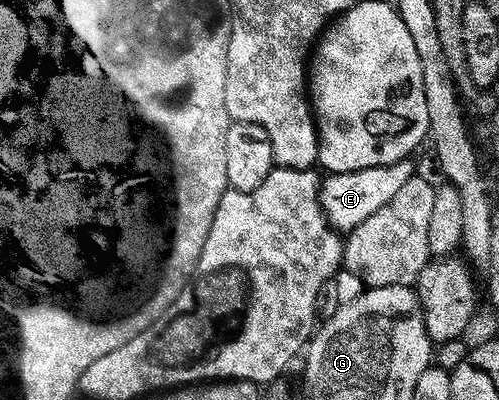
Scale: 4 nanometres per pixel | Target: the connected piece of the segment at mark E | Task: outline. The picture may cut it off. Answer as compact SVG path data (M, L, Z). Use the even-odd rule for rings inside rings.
M406 158L393 164L384 164L374 168L364 168L354 172L330 172L321 181L321 209L329 219L329 225L338 233L348 234L359 222L371 218L379 206L387 206L391 198L415 175L414 161Z

